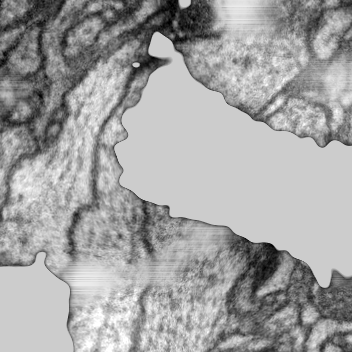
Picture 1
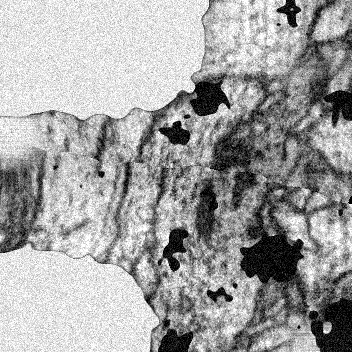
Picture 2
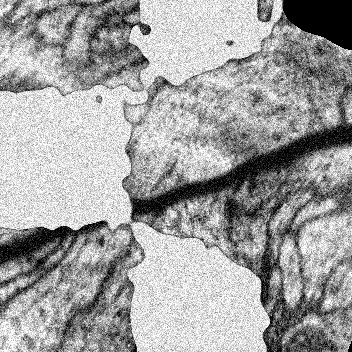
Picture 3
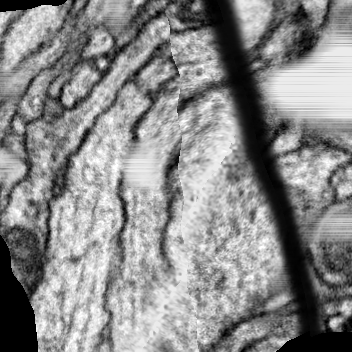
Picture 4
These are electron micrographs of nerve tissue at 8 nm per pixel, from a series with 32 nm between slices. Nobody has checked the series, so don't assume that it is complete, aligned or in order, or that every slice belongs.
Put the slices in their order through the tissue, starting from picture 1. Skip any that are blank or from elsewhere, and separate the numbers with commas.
1, 3, 4, 2

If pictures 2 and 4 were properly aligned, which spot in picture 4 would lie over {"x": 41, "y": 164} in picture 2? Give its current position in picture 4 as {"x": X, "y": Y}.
{"x": 47, "y": 216}

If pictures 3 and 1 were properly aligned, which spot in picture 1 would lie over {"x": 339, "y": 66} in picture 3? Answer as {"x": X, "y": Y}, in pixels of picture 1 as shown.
{"x": 305, "y": 6}

